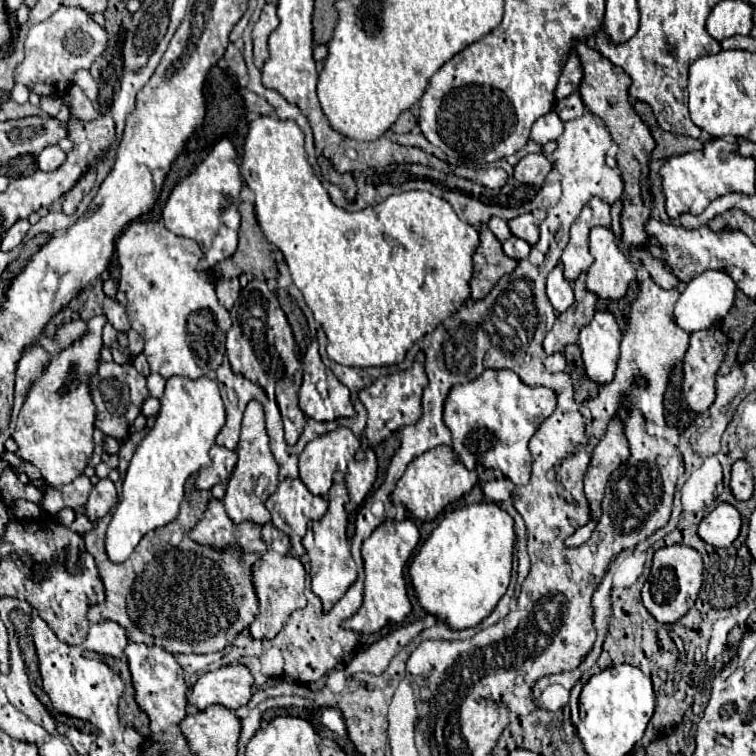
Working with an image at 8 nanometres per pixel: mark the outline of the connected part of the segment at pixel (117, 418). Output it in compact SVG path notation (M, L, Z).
M100 361L98 373L90 381L90 391L92 391L94 403L98 407L96 427L104 435L110 435L118 441L124 441L128 437L134 419L142 413L142 403L150 397L150 393L146 389L146 377L142 377L140 373L134 373L134 397L132 397L132 391L130 391L130 381L132 381L130 379L130 367L126 369L118 363L106 363L106 361Z

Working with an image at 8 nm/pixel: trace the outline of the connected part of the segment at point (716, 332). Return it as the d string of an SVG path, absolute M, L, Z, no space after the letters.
M710 327L704 331L696 331L690 335L690 347L684 357L684 383L682 383L682 393L688 403L688 407L694 413L704 413L710 409L714 403L716 391L714 391L714 377L716 371L726 355L726 335L718 327Z

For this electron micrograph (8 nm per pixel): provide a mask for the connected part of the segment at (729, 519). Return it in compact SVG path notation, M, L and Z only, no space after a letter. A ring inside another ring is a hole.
M720 503L700 521L700 539L712 547L730 547L740 531L740 513L728 505Z

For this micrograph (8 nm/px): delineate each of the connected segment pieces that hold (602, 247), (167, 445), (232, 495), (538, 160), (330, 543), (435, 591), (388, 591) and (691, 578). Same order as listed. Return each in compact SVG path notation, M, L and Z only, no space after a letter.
M594 227L590 231L590 253L594 257L594 263L588 269L586 289L596 293L602 299L622 299L626 295L628 285L636 279L636 271L638 271L640 263L628 261L628 257L620 251L610 227Z
M170 377L160 403L162 407L156 425L134 451L122 485L122 501L106 531L106 553L112 563L124 563L148 531L154 531L176 517L186 479L200 467L210 465L208 451L226 421L218 383L210 377Z
M250 401L246 411L244 411L244 421L242 421L242 433L240 433L240 443L238 443L238 463L232 471L232 477L228 481L226 487L226 495L222 499L228 517L238 525L242 521L250 521L258 527L264 527L266 523L270 523L268 517L268 509L264 507L264 499L266 497L256 497L254 495L254 487L256 487L256 479L264 473L270 479L271 488L276 489L278 486L278 463L272 457L272 451L268 447L268 435L266 435L266 425L264 425L264 411L262 405L258 401Z
M530 153L520 159L520 163L514 169L514 179L518 183L528 185L542 185L544 177L552 171L552 163L544 153Z
M336 473L334 477L334 485L328 493L330 497L330 507L326 511L326 515L318 521L308 521L308 531L302 539L302 545L310 557L310 577L312 577L312 591L320 597L322 605L324 605L324 613L328 613L338 599L342 599L342 595L356 583L358 579L358 571L356 571L356 563L350 555L350 545L348 545L348 537L346 537L346 511L344 511L344 503L348 499L346 495L346 487L344 487L344 477L342 473Z
M482 501L446 513L410 565L420 605L452 629L478 625L508 589L514 543L514 519L496 503Z
M386 519L378 525L372 535L362 543L362 559L364 559L364 605L362 609L344 621L344 629L352 629L364 635L376 633L390 623L402 623L412 611L412 603L408 599L408 585L404 577L404 567L414 547L420 541L420 531L414 521L404 519Z
M672 545L662 547L654 553L652 559L652 571L644 583L642 589L642 601L648 613L658 623L674 623L680 617L688 613L688 609L694 605L698 591L702 587L702 557L696 549L684 547L684 545Z

